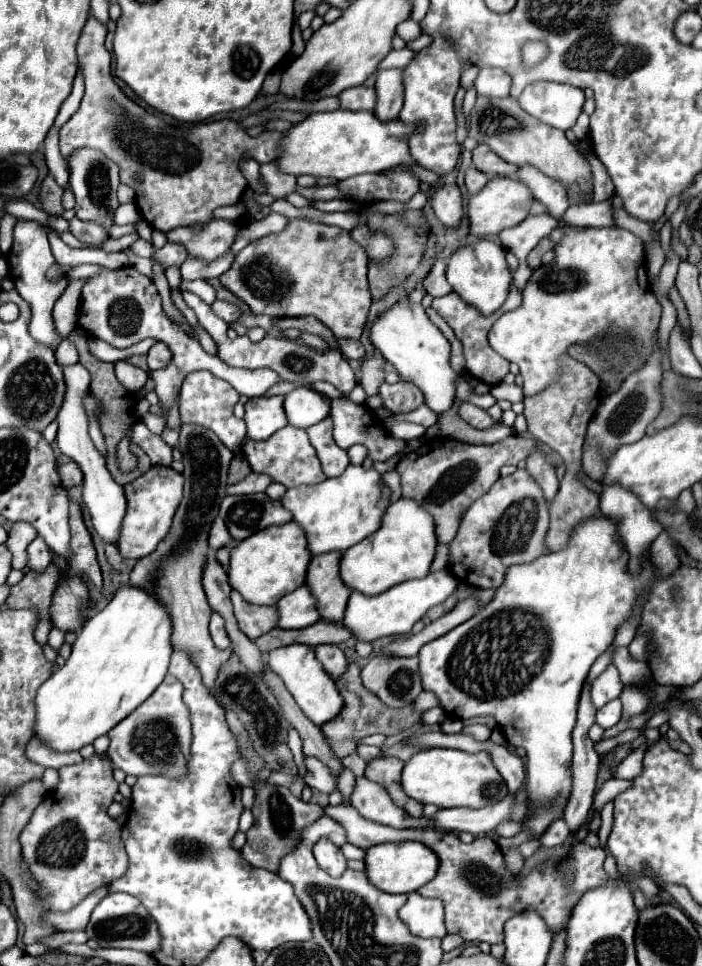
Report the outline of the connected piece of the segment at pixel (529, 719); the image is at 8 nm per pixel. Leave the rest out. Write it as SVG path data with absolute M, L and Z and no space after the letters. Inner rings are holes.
M599 515L599 519L591 519L591 523L579 523L579 527L575 527L575 535L571 535L571 547L565 547L563 551L557 551L557 553L549 553L549 555L543 555L539 559L535 559L533 563L529 565L513 565L507 569L505 573L505 581L503 585L495 591L495 597L483 607L483 611L479 611L479 615L471 617L467 623L451 629L447 635L441 635L439 639L427 643L421 647L419 651L419 675L421 675L421 681L423 681L423 689L425 691L431 691L437 695L441 707L449 713L449 715L455 715L455 717L481 717L481 715L491 715L497 719L497 725L503 727L503 733L505 733L505 739L515 745L515 747L523 747L527 751L527 793L529 793L529 801L533 803L533 815L527 819L527 829L539 837L545 829L547 829L547 823L551 823L551 819L555 817L561 817L563 815L563 805L567 801L567 795L571 793L571 759L573 759L573 743L571 743L571 731L575 727L575 717L577 717L577 703L579 703L579 693L581 693L581 687L583 687L583 681L587 679L587 673L593 665L593 661L613 643L615 639L615 633L617 633L617 627L623 623L623 619L627 619L631 615L631 609L635 605L635 599L637 595L643 591L643 587L651 581L653 577L653 571L651 571L651 563L649 563L649 555L645 557L643 561L643 571L635 577L627 575L625 571L625 565L627 565L627 551L623 549L619 537L617 537L617 531L615 531L615 523L611 523L611 519L603 519ZM523 617L529 617L533 619L529 625ZM535 617L539 617L539 629L535 629L533 621ZM539 633L545 633L545 647L539 647L537 643L537 637ZM527 647L531 647L531 655L527 655Z

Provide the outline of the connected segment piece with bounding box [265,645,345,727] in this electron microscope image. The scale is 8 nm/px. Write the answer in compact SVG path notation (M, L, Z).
M289 645L289 647L279 647L273 649L265 655L267 667L271 667L271 671L275 675L281 677L281 681L285 683L285 689L293 695L295 703L299 705L299 709L307 715L307 719L311 719L315 725L323 725L331 719L335 719L341 711L343 711L343 697L339 695L335 681L329 679L329 675L323 671L323 667L317 663L315 659L315 651L311 647L303 647L303 645Z

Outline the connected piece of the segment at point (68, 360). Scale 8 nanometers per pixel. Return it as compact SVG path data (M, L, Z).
M65 337L59 347L55 349L55 357L57 357L57 363L63 363L63 365L71 365L71 363L77 363L79 361L79 353L77 353L77 347L75 343Z

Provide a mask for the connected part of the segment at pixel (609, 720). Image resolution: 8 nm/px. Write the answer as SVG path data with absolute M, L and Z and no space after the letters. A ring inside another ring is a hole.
M619 699L609 701L607 705L603 705L603 707L597 711L597 723L599 723L603 729L609 729L609 727L617 725L619 719L621 719L621 701L619 701Z

